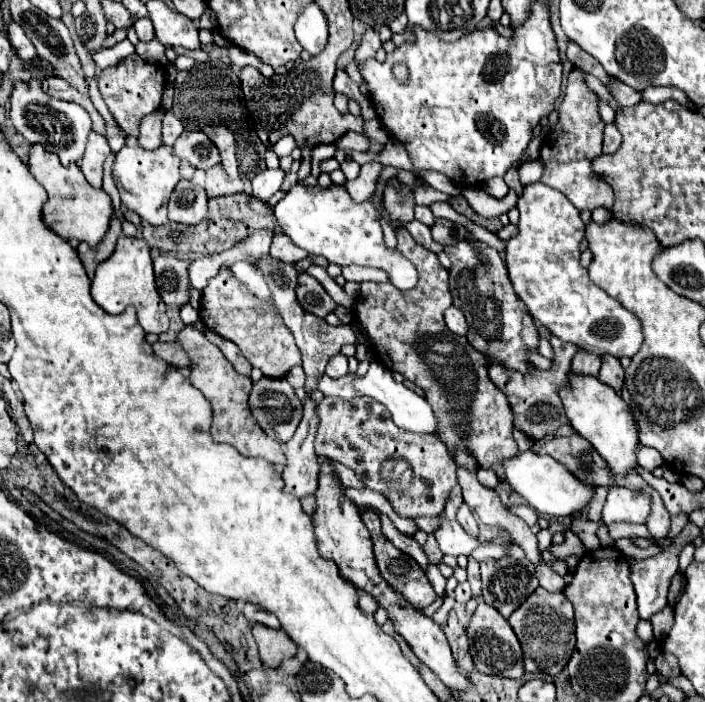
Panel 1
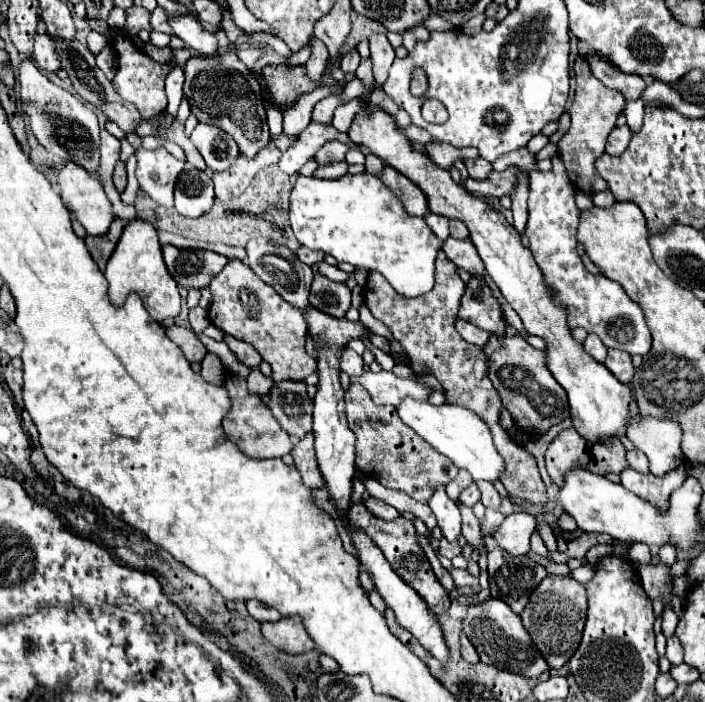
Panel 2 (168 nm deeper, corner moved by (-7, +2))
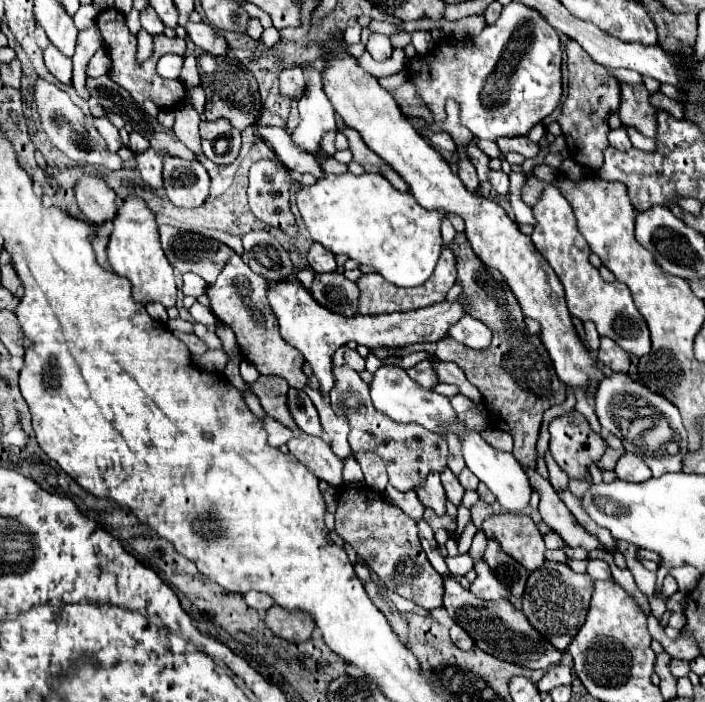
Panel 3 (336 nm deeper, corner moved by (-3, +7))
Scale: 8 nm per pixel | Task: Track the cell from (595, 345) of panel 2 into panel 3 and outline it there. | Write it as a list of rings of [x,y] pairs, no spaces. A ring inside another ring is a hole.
[[[586,321],[584,327],[586,327],[586,341],[588,341],[588,347],[596,353],[598,347],[600,347],[600,335],[598,335],[598,331],[596,331],[596,325],[594,325],[592,321]]]

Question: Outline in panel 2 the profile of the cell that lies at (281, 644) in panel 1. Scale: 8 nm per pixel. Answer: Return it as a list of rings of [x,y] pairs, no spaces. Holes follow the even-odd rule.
[[[280,618],[278,622],[264,622],[262,634],[268,642],[288,654],[304,654],[314,648],[314,640],[308,636],[302,620],[298,618]]]

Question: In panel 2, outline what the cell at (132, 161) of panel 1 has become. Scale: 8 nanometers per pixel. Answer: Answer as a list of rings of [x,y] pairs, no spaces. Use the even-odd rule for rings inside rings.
[[[138,148],[136,178],[140,188],[160,206],[172,206],[172,192],[178,174],[186,168],[186,162],[174,158],[166,148],[146,150]]]

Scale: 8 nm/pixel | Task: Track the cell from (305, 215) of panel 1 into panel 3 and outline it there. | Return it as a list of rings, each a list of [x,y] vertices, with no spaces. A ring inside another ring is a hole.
[[[380,173],[324,175],[314,185],[300,185],[296,205],[310,237],[334,255],[346,255],[374,267],[396,287],[422,285],[442,251],[442,211],[426,211],[410,193],[400,193]]]

